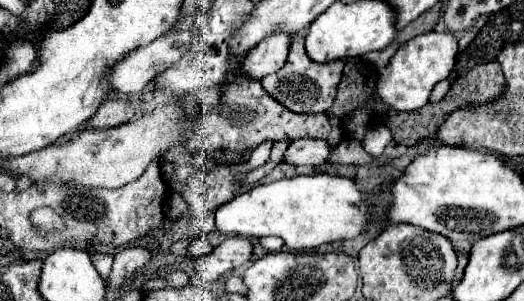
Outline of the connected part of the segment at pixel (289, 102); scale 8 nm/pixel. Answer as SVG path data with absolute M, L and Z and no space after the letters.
M294 36L286 66L274 74L264 76L260 82L262 82L262 88L288 110L298 112L298 114L318 114L318 112L326 112L332 106L334 96L336 96L336 86L342 78L342 68L344 68L342 60L332 60L332 62L322 62L322 64L314 62L306 54L304 38Z

